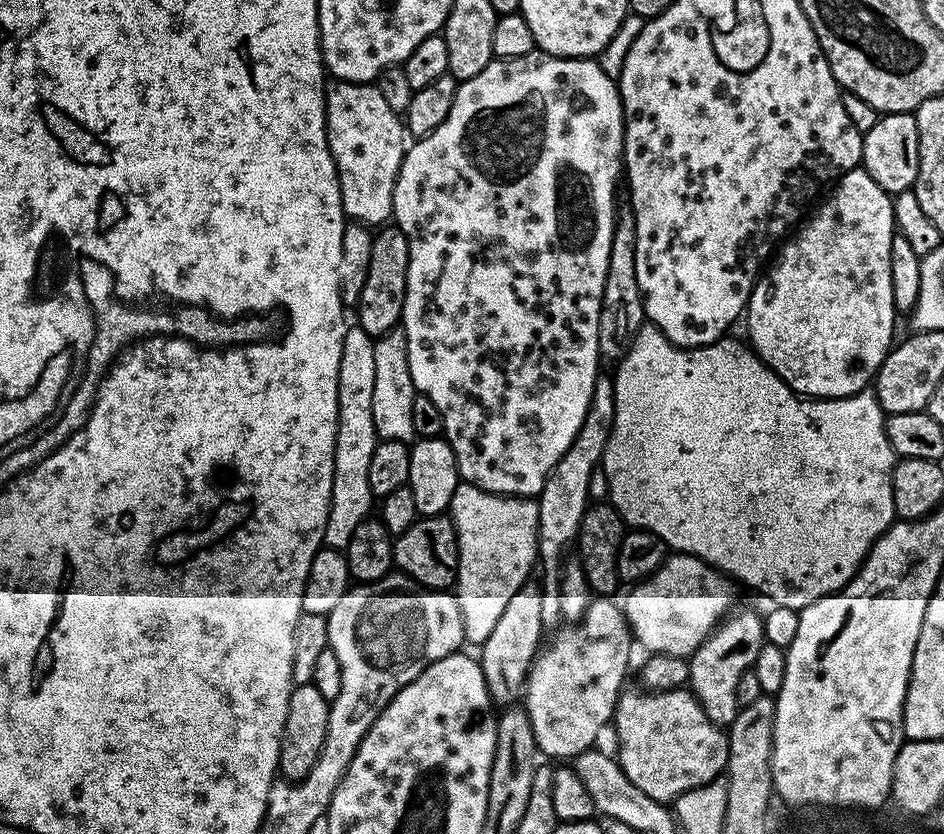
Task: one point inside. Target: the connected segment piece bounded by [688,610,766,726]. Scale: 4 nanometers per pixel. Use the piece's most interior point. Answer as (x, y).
(713, 671)

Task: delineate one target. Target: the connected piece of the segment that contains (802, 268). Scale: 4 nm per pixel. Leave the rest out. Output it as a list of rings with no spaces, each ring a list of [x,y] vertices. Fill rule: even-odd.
[[[860,166],[840,177],[831,192],[832,197],[812,217],[807,217],[808,225],[806,220],[779,249],[776,265],[757,279],[746,309],[747,339],[752,351],[784,379],[793,392],[821,400],[853,396],[873,383],[876,371],[893,347],[892,331],[898,319],[890,286],[890,246],[896,232],[893,197]]]

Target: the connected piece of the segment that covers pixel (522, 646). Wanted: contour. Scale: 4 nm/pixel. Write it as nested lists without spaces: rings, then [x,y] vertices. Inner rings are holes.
[[[525,582],[518,594],[510,597],[506,610],[502,610],[502,618],[498,618],[490,638],[479,645],[478,659],[482,666],[482,674],[486,678],[486,690],[490,694],[493,705],[497,709],[513,707],[523,697],[528,682],[528,672],[536,660],[536,653],[542,647],[540,635],[545,635],[542,624],[542,592],[541,585]]]

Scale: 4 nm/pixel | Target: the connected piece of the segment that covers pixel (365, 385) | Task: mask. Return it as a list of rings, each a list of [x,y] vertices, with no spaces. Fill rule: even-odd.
[[[358,326],[344,330],[342,362],[338,366],[338,426],[334,450],[334,482],[330,514],[324,527],[324,544],[329,548],[344,550],[354,530],[369,519],[374,508],[370,490],[370,458],[378,437],[374,430],[374,340]]]

